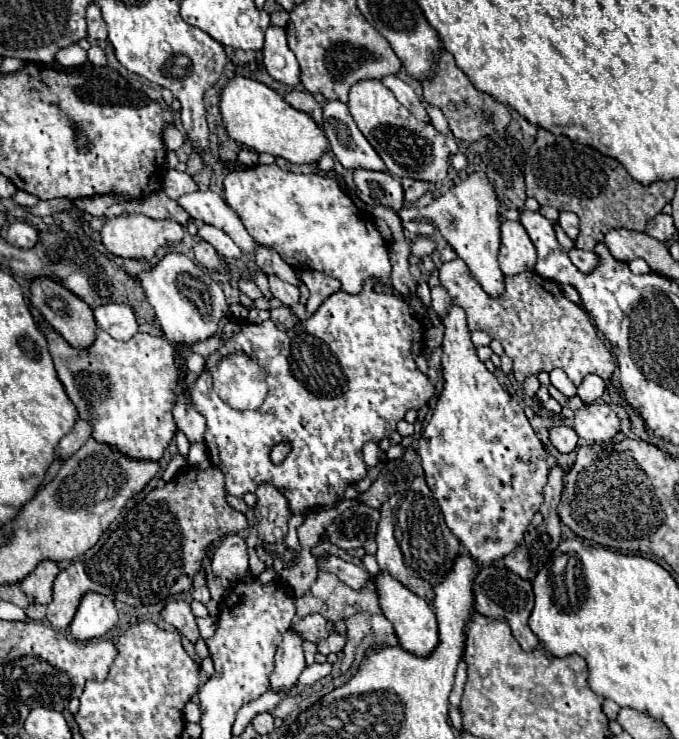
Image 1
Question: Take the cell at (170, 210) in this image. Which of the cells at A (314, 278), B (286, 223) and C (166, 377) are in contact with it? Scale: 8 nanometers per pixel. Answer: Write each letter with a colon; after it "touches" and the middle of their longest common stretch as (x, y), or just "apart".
A: apart
B: apart
C: apart

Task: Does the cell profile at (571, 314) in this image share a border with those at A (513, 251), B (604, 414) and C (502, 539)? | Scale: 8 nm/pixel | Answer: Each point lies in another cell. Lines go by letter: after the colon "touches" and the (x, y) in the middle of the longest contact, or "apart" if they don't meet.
A: touches (519, 272)
B: apart
C: touches (466, 314)

